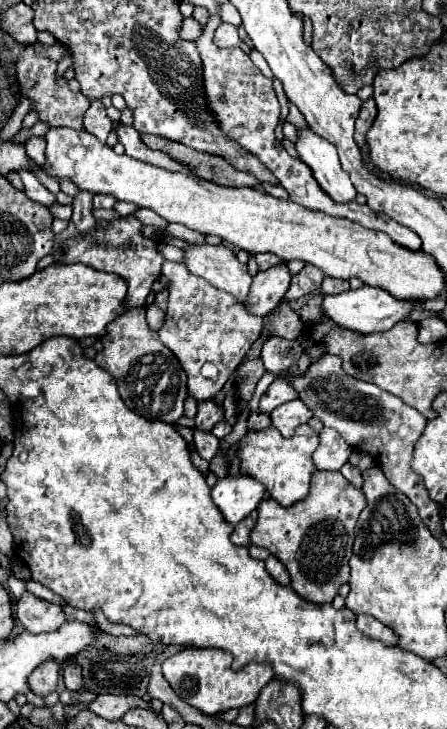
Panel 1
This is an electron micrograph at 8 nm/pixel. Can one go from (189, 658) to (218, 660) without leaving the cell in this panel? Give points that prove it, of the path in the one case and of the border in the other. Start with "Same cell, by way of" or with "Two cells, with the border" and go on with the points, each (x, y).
Same cell, by way of (215, 653)

